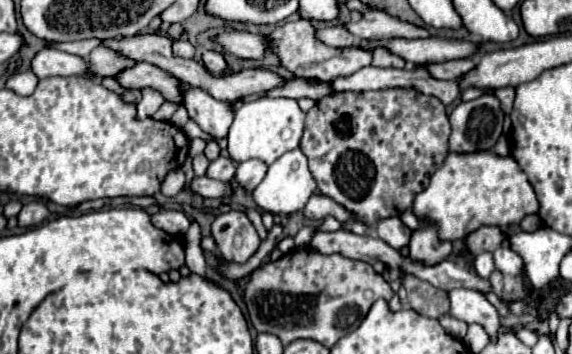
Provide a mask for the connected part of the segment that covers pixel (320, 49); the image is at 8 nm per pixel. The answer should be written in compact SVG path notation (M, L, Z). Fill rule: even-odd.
M308 20L284 22L270 34L274 42L274 50L278 52L282 66L288 68L298 78L318 78L322 82L330 82L338 76L352 76L356 70L370 66L372 52L360 48L330 48L314 38L314 28Z

